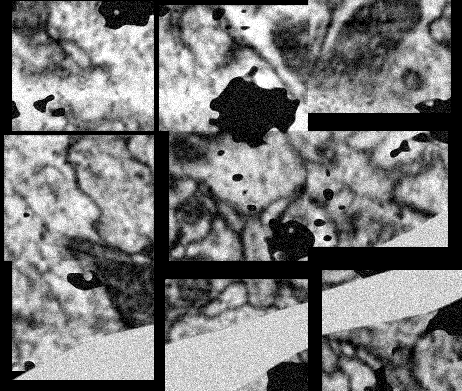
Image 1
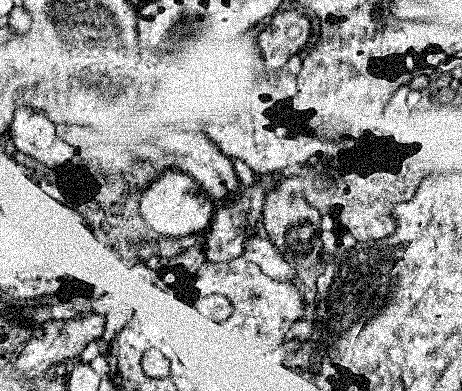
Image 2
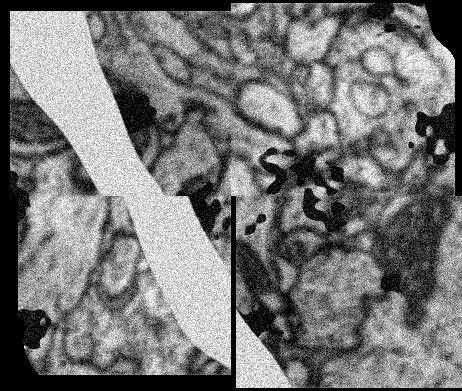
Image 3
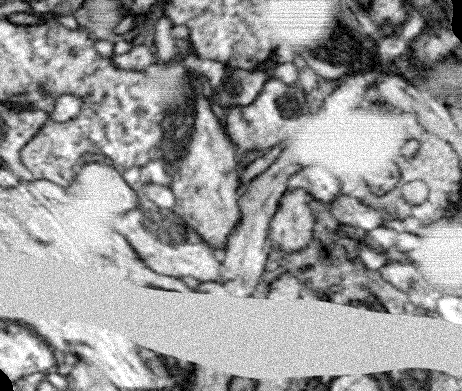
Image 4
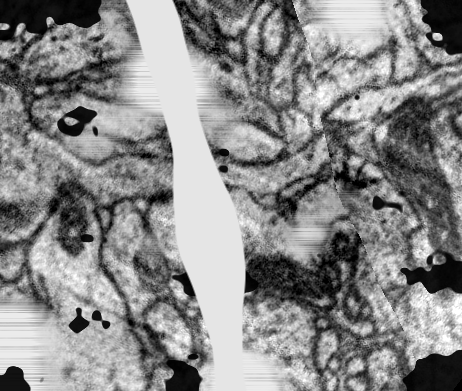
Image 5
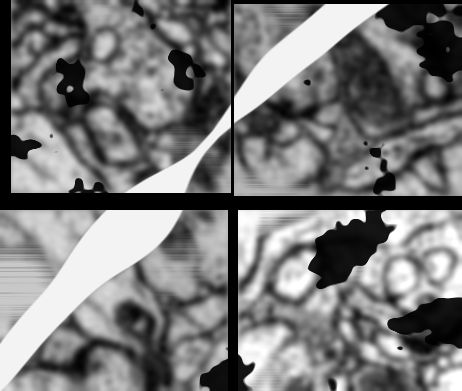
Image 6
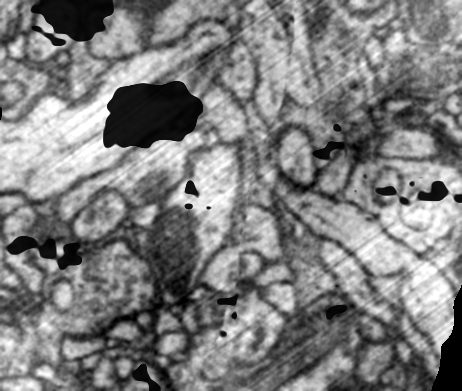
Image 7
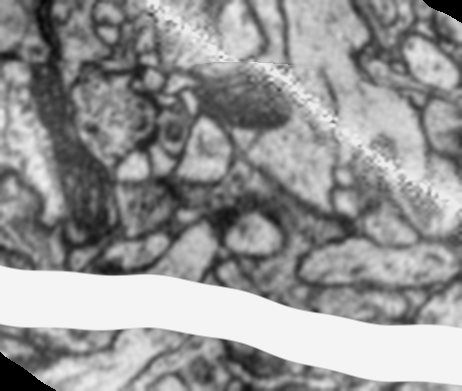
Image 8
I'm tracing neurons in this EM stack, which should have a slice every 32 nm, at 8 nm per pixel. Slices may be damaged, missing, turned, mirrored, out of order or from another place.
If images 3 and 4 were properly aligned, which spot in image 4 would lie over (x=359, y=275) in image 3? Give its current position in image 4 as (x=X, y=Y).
(x=259, y=24)

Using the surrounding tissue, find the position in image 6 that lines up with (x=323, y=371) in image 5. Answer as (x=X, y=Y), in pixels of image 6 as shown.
(x=154, y=16)

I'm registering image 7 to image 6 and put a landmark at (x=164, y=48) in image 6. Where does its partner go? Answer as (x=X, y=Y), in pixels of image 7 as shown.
(x=121, y=312)

